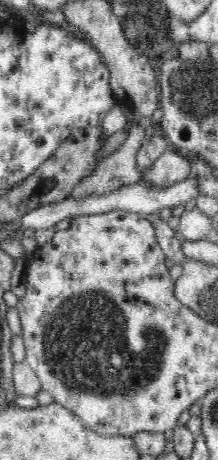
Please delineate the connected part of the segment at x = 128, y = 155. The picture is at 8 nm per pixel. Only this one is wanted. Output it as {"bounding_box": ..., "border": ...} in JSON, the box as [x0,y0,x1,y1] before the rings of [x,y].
{"bounding_box":[71,126,149,200],"border":[[[132,126],[127,131],[125,143],[120,149],[109,153],[109,157],[100,163],[96,173],[85,178],[73,188],[71,197],[82,200],[86,197],[106,194],[119,189],[125,184],[134,184],[141,179],[141,172],[137,168],[135,155],[149,135],[149,131],[141,126]]]}

